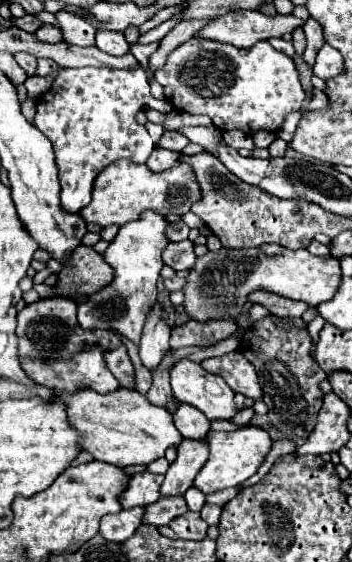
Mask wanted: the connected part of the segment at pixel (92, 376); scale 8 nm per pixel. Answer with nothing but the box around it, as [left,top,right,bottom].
[21,347,119,393]

